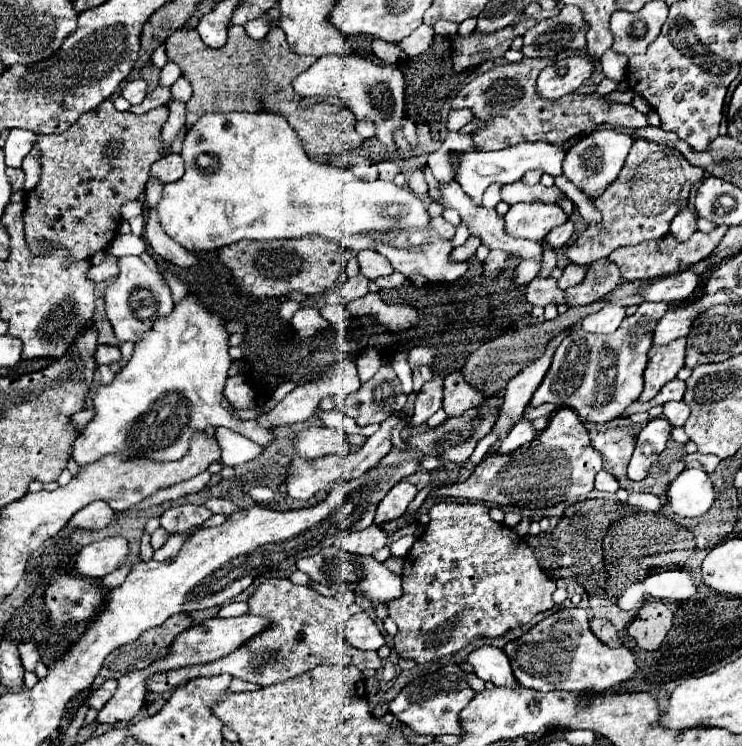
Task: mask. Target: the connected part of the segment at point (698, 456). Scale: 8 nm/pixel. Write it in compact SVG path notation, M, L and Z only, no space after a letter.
M693 453L693 455L687 455L685 457L685 461L695 461L695 463L699 463L701 467L703 467L703 471L705 473L713 473L715 471L715 467L719 465L719 457L717 455L703 455L703 453Z

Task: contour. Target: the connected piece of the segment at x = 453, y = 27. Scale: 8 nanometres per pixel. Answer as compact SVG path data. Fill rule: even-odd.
M437 21L437 23L435 23L435 33L437 33L437 35L445 35L445 37L455 37L455 35L457 35L457 23Z

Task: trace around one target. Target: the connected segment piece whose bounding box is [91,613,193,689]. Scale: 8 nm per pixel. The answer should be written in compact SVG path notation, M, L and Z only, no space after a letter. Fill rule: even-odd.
M185 613L169 617L165 625L159 625L157 629L147 629L141 633L141 637L129 645L123 645L121 649L113 651L107 659L105 665L101 667L99 675L95 677L95 683L91 689L97 689L103 681L109 677L119 679L121 675L135 671L135 669L147 669L149 665L161 661L171 653L171 643L173 639L187 631L193 625L191 617Z

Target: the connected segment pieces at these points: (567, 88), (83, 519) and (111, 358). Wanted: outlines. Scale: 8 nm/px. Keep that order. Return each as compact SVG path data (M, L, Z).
M573 55L557 61L553 67L541 71L537 79L537 93L543 99L559 99L575 91L595 71L595 61L589 55Z
M95 501L95 503L89 503L87 507L83 507L81 511L77 511L69 519L67 527L73 527L79 531L99 531L111 519L113 519L113 511L109 509L109 505L105 505L105 501Z
M101 345L95 353L95 361L99 365L111 365L111 363L117 363L121 361L121 351L119 347L109 347L109 345Z

